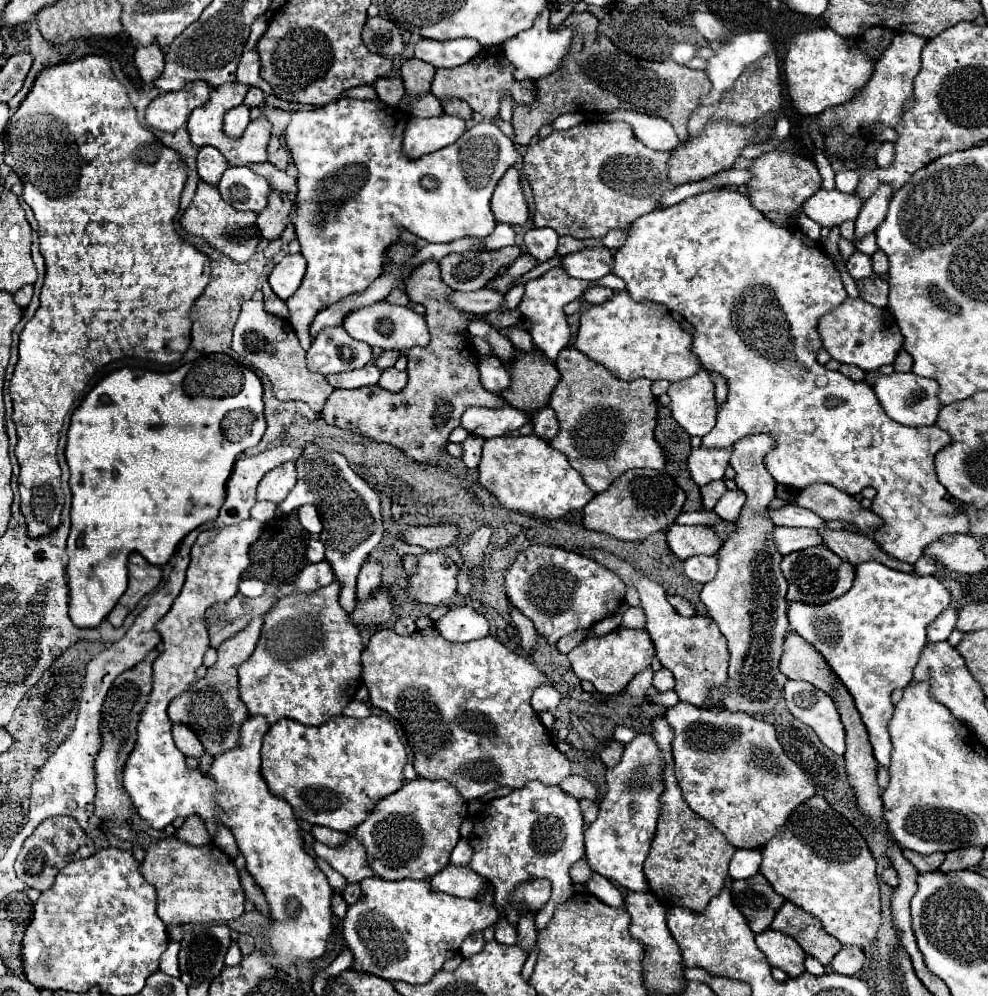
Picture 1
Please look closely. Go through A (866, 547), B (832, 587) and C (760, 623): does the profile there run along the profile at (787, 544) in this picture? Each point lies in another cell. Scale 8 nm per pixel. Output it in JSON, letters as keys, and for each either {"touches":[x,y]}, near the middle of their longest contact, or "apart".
{"A":{"touches":[820,536]},"B":{"touches":[803,549]},"C":{"touches":[774,544]}}

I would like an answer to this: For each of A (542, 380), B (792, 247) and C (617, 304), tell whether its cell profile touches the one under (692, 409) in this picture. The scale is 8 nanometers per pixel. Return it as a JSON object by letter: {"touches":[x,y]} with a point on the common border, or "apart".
{"A":"apart","B":{"touches":[714,425]},"C":{"touches":[686,378]}}

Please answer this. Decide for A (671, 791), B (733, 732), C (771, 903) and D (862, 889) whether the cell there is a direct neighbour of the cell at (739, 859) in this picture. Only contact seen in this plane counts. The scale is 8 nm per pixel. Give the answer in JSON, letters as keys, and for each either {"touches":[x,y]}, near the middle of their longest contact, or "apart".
{"A":{"touches":[729,862]},"B":{"touches":[748,848]},"C":{"touches":[745,878]},"D":{"touches":[761,860]}}

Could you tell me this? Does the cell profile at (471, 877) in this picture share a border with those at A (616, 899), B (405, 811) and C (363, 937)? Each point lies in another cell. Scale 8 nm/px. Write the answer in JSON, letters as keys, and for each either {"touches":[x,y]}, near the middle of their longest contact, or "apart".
{"A":"apart","B":{"touches":[438,871]},"C":{"touches":[448,893]}}

